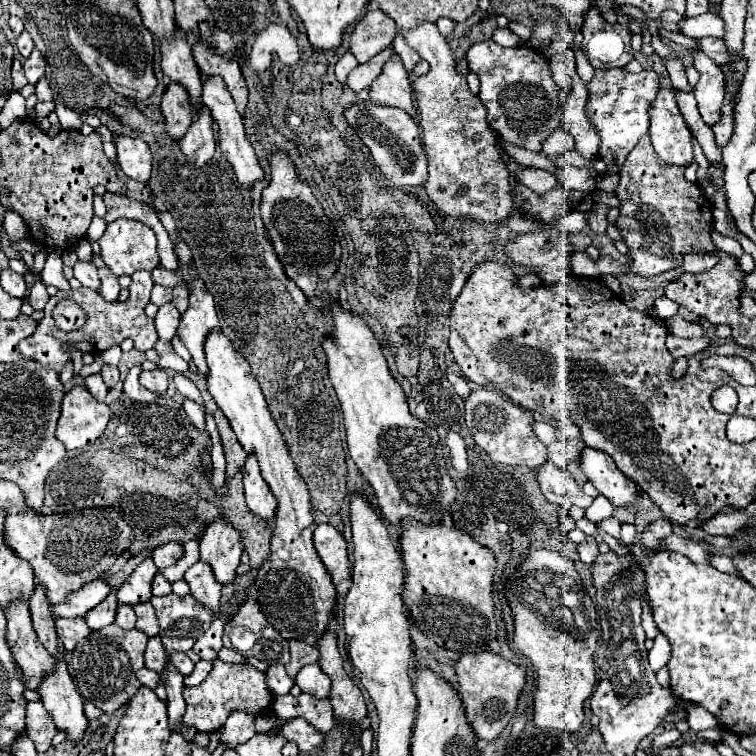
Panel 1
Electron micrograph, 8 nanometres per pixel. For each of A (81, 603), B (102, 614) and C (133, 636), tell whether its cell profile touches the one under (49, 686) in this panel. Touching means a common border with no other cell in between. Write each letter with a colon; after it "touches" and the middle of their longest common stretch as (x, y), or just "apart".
A: apart
B: apart
C: touches (77, 689)

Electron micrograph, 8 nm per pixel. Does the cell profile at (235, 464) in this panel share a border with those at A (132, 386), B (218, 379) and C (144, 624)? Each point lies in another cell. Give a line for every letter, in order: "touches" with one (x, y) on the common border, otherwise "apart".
A: apart
B: touches (233, 430)
C: apart

